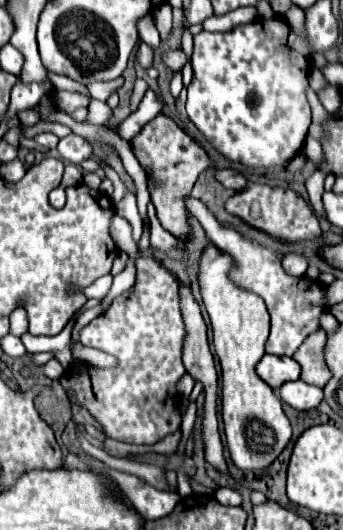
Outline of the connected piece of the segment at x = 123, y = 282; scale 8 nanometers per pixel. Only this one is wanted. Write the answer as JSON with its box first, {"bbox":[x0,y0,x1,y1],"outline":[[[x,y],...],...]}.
{"bbox":[110,261,136,299],"outline":[[[128,261],[128,265],[126,265],[126,269],[120,273],[120,275],[116,275],[114,277],[114,285],[112,285],[112,289],[110,289],[110,297],[112,299],[116,299],[116,297],[120,297],[122,293],[126,293],[132,285],[134,285],[134,275],[136,275],[136,269],[134,269],[134,263],[132,261]]]}

